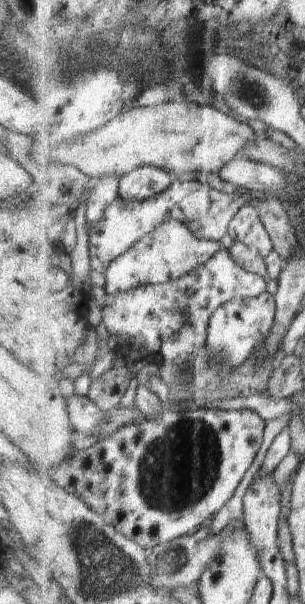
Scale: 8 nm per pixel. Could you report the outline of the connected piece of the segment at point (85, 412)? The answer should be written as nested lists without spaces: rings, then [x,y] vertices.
[[[73,395],[67,400],[72,426],[77,433],[84,434],[89,430],[95,430],[95,426],[106,417],[106,412],[88,396]]]

